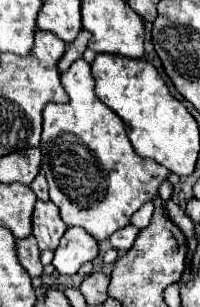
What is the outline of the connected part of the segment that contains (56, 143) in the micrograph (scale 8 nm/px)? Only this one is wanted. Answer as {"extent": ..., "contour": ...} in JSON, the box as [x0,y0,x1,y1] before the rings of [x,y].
{"extent":[39,58,169,242],"contour":[[[83,58],[75,60],[67,74],[61,74],[61,82],[71,100],[63,106],[47,104],[43,110],[43,134],[39,144],[43,152],[41,174],[49,182],[49,198],[59,206],[61,218],[67,222],[67,226],[81,226],[101,242],[107,240],[115,230],[127,226],[131,214],[147,200],[153,200],[157,196],[157,188],[169,176],[169,172],[151,158],[147,160],[135,154],[125,134],[123,120],[95,96],[95,78],[91,74],[91,66]]]}

